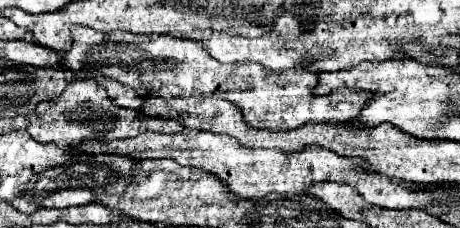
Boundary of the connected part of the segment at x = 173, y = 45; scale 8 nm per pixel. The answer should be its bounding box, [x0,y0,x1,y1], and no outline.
[66,25,366,129]

